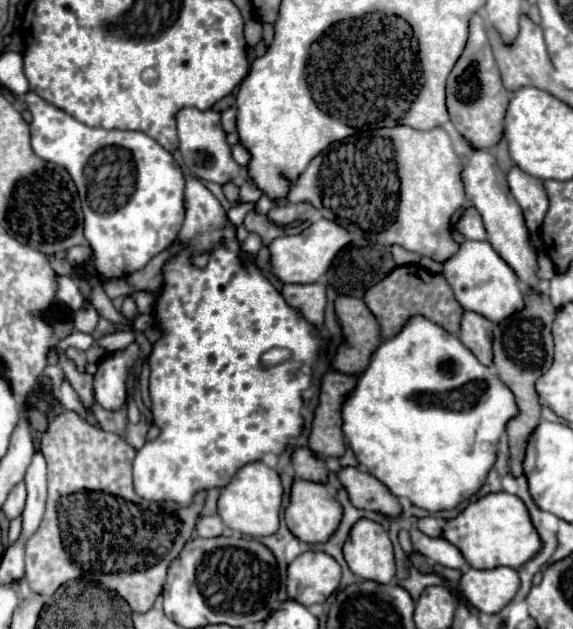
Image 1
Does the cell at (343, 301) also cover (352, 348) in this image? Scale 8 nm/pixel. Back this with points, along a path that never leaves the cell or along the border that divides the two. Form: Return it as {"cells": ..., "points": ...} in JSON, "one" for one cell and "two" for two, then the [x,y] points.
{"cells":"one","points":[[356,325]]}

